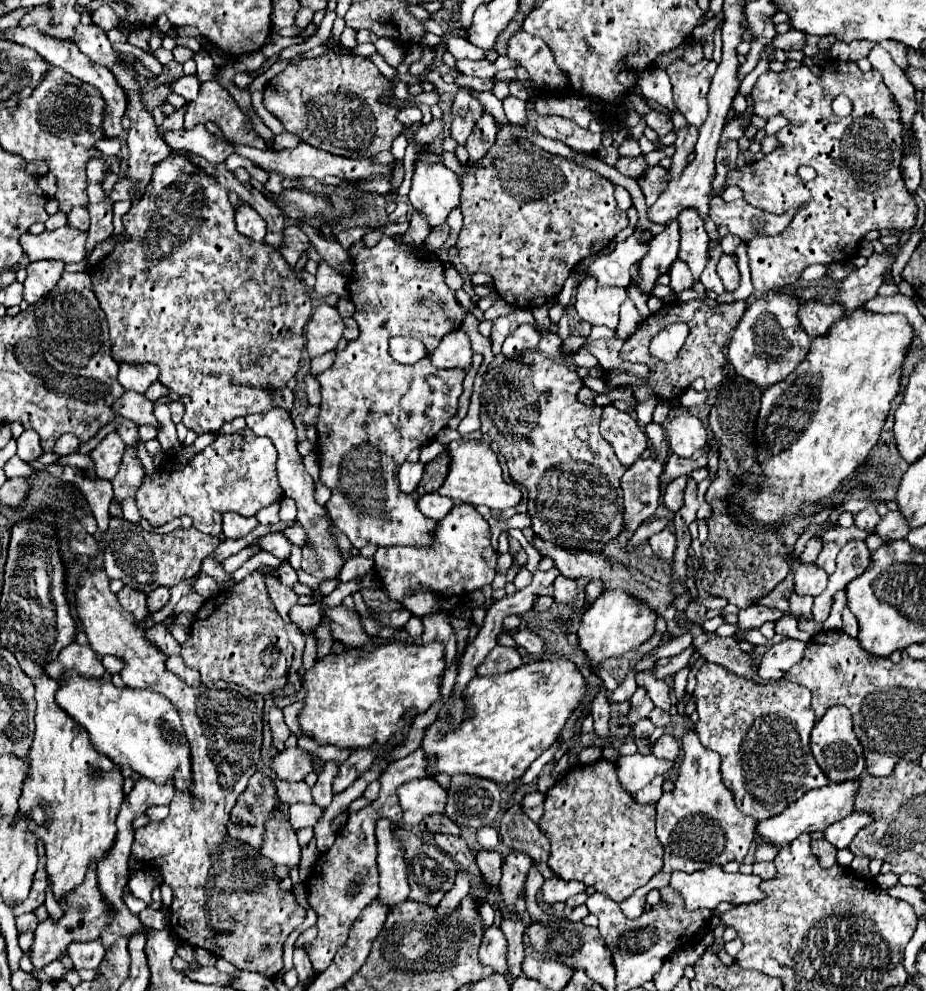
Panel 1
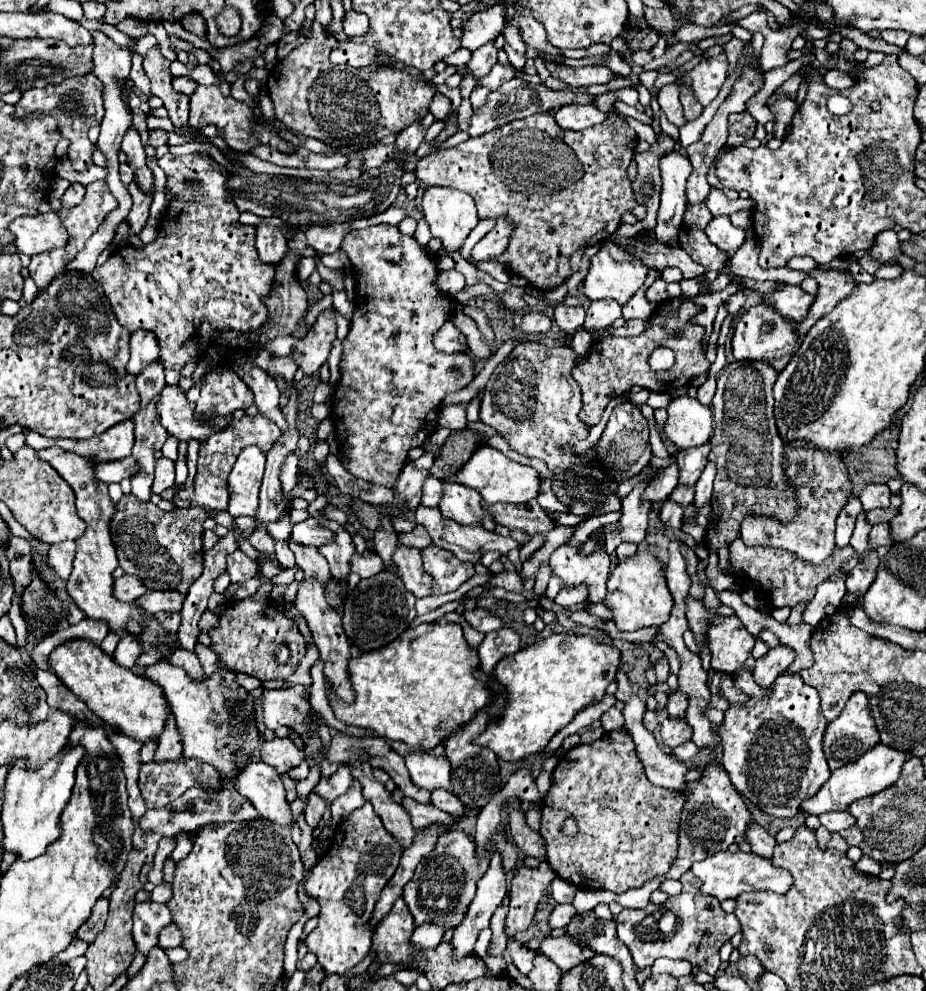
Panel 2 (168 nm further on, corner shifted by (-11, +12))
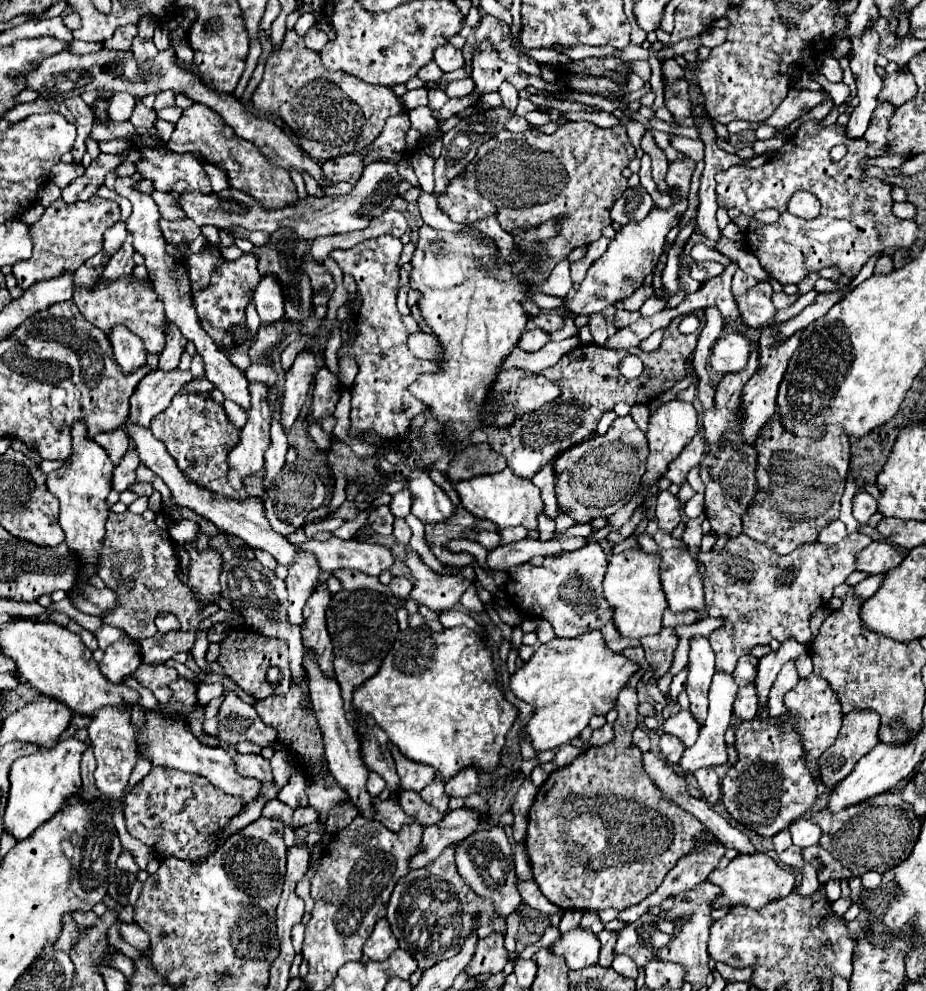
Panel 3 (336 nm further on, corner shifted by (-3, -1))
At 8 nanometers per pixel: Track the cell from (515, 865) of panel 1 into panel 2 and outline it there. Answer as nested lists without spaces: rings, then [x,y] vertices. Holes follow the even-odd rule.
[[[539,863],[539,867],[517,867],[509,885],[509,913],[507,913],[507,935],[515,937],[519,931],[527,929],[535,917],[537,903],[545,895],[547,887],[555,879],[551,865]]]

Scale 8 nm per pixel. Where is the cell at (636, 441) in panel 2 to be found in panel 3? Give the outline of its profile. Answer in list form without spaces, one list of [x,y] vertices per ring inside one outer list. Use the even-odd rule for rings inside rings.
[[[631,416],[617,418],[607,434],[587,442],[587,448],[569,448],[555,458],[555,494],[559,508],[575,522],[591,522],[599,516],[611,516],[639,488],[643,464],[647,460],[647,440]]]

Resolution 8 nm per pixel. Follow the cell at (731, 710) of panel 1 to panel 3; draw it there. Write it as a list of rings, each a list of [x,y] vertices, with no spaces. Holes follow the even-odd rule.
[[[787,716],[785,726],[777,726],[775,720],[751,720],[735,726],[735,748],[739,752],[739,762],[727,770],[725,780],[721,782],[721,800],[725,810],[743,826],[757,832],[759,836],[775,836],[791,820],[801,818],[815,802],[817,798],[817,782],[813,780],[811,772],[807,772],[807,766],[803,764],[803,746],[799,744],[799,738],[793,730],[793,720]]]

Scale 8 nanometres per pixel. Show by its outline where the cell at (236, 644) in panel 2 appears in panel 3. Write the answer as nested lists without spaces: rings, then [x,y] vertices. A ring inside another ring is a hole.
[[[245,626],[235,628],[221,642],[221,656],[217,662],[223,666],[225,674],[255,700],[263,700],[271,694],[289,692],[291,670],[289,670],[289,658],[287,658],[287,644],[281,640],[263,638],[259,634],[249,632]]]

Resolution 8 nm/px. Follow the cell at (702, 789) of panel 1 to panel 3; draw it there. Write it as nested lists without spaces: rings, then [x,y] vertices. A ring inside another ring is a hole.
[[[701,844],[693,854],[683,856],[673,866],[673,870],[665,876],[661,886],[651,896],[647,896],[639,904],[619,912],[619,920],[635,922],[635,920],[639,920],[641,914],[647,912],[649,906],[659,906],[663,898],[677,896],[677,894],[681,894],[685,890],[691,890],[699,882],[707,880],[709,872],[719,864],[723,854],[725,854],[725,848],[721,844]]]

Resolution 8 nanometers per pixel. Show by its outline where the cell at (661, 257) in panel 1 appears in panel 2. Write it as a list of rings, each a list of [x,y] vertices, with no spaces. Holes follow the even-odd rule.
[[[673,151],[661,159],[661,207],[657,215],[655,235],[659,243],[669,245],[679,235],[679,227],[683,225],[683,215],[687,211],[685,185],[691,173],[691,161],[681,153]]]

